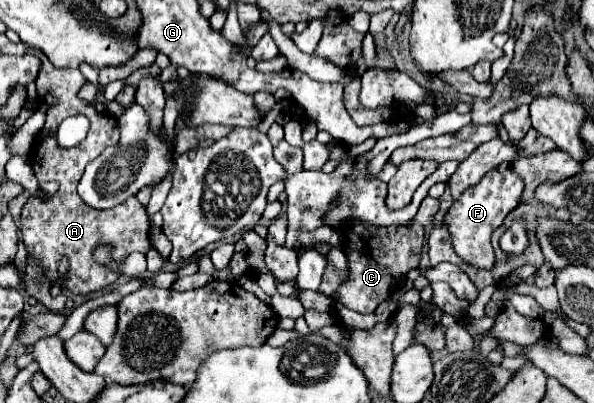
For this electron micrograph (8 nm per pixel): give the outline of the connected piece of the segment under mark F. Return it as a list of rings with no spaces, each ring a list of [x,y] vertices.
[[[510,167],[506,171],[488,171],[480,183],[468,187],[460,199],[456,199],[450,209],[444,215],[444,225],[452,237],[452,247],[454,253],[466,261],[468,265],[476,267],[476,269],[492,269],[496,263],[490,239],[492,239],[492,231],[498,229],[504,221],[504,217],[514,211],[520,205],[522,199],[522,191],[524,191],[524,181],[520,179],[520,175],[516,175]]]

